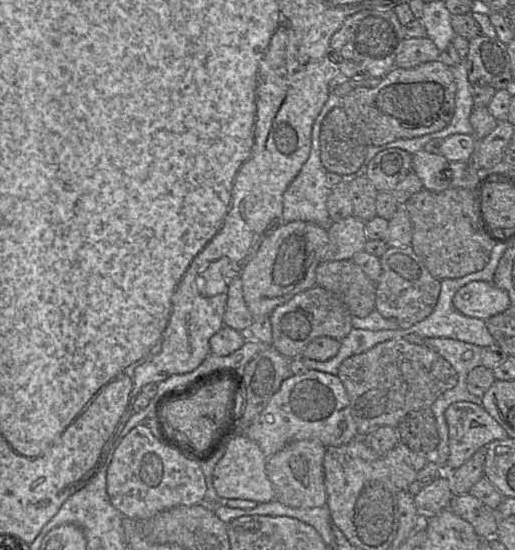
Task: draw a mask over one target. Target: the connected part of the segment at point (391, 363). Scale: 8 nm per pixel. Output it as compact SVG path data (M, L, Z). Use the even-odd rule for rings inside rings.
M406 338L381 342L366 352L346 358L339 366L337 376L348 395L359 436L365 436L380 426L396 427L407 413L431 407L440 395L453 388L458 381L453 366L439 353L423 344L411 343Z

